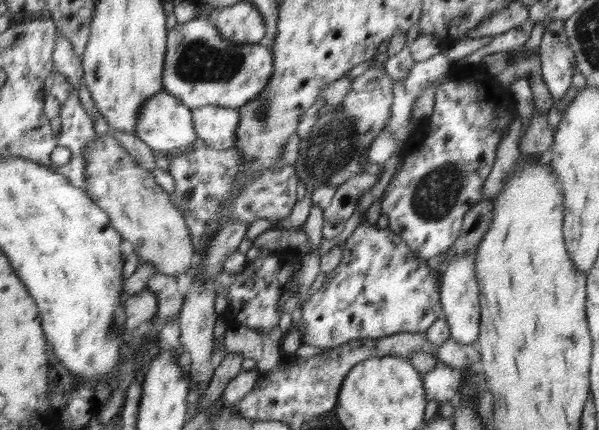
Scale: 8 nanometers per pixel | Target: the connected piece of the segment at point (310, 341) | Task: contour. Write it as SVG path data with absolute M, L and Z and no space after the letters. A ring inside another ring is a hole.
M365 220L365 222L360 222L360 224L358 224L352 235L344 242L346 245L344 246L344 249L342 249L343 256L338 266L325 274L326 278L324 278L324 284L322 284L318 291L311 292L310 299L306 304L304 304L304 306L300 306L302 309L302 322L297 324L297 326L300 328L301 340L306 352L315 346L333 350L337 346L357 338L379 339L399 332L425 332L425 330L428 330L428 328L438 320L438 317L443 315L442 304L439 299L439 285L438 282L436 282L435 270L430 270L428 267L428 260L417 258L408 249L406 242L404 242L404 240L402 240L402 238L397 234L394 234L388 228L381 229L376 225L369 224L368 220Z

